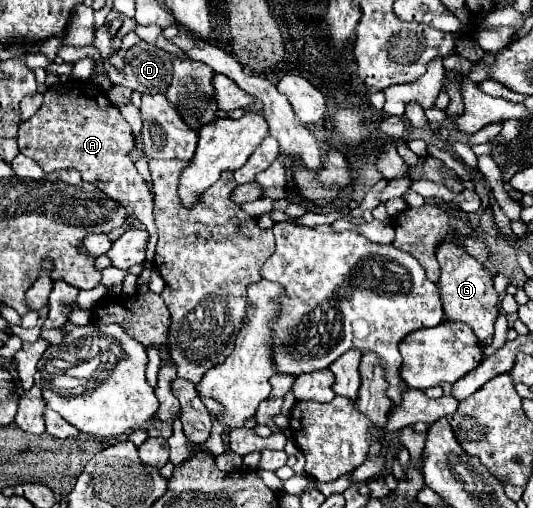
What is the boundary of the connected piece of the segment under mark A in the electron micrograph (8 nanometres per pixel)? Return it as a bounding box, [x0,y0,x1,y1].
[18,79,158,261]

